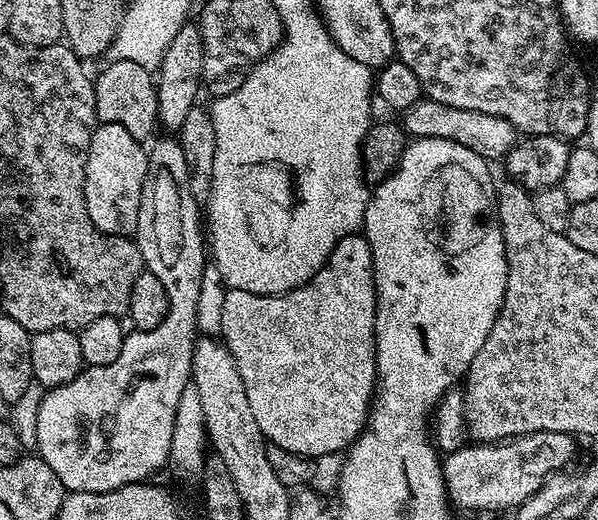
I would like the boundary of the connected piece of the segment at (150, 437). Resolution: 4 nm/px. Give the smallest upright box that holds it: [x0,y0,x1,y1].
[35,137,206,492]

